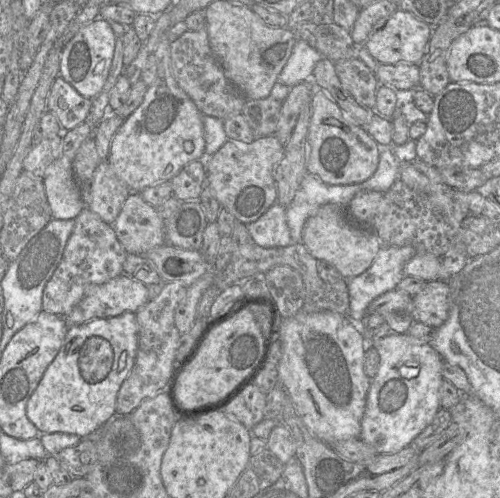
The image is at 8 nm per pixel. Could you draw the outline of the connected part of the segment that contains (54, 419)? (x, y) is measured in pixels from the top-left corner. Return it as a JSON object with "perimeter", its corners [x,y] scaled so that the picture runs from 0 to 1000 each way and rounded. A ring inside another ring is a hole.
{"perimeter":[[[266,627],[186,641],[138,657],[126,691],[52,813],[56,841],[82,871],[136,869],[168,880],[232,833],[234,789],[276,703]]]}

